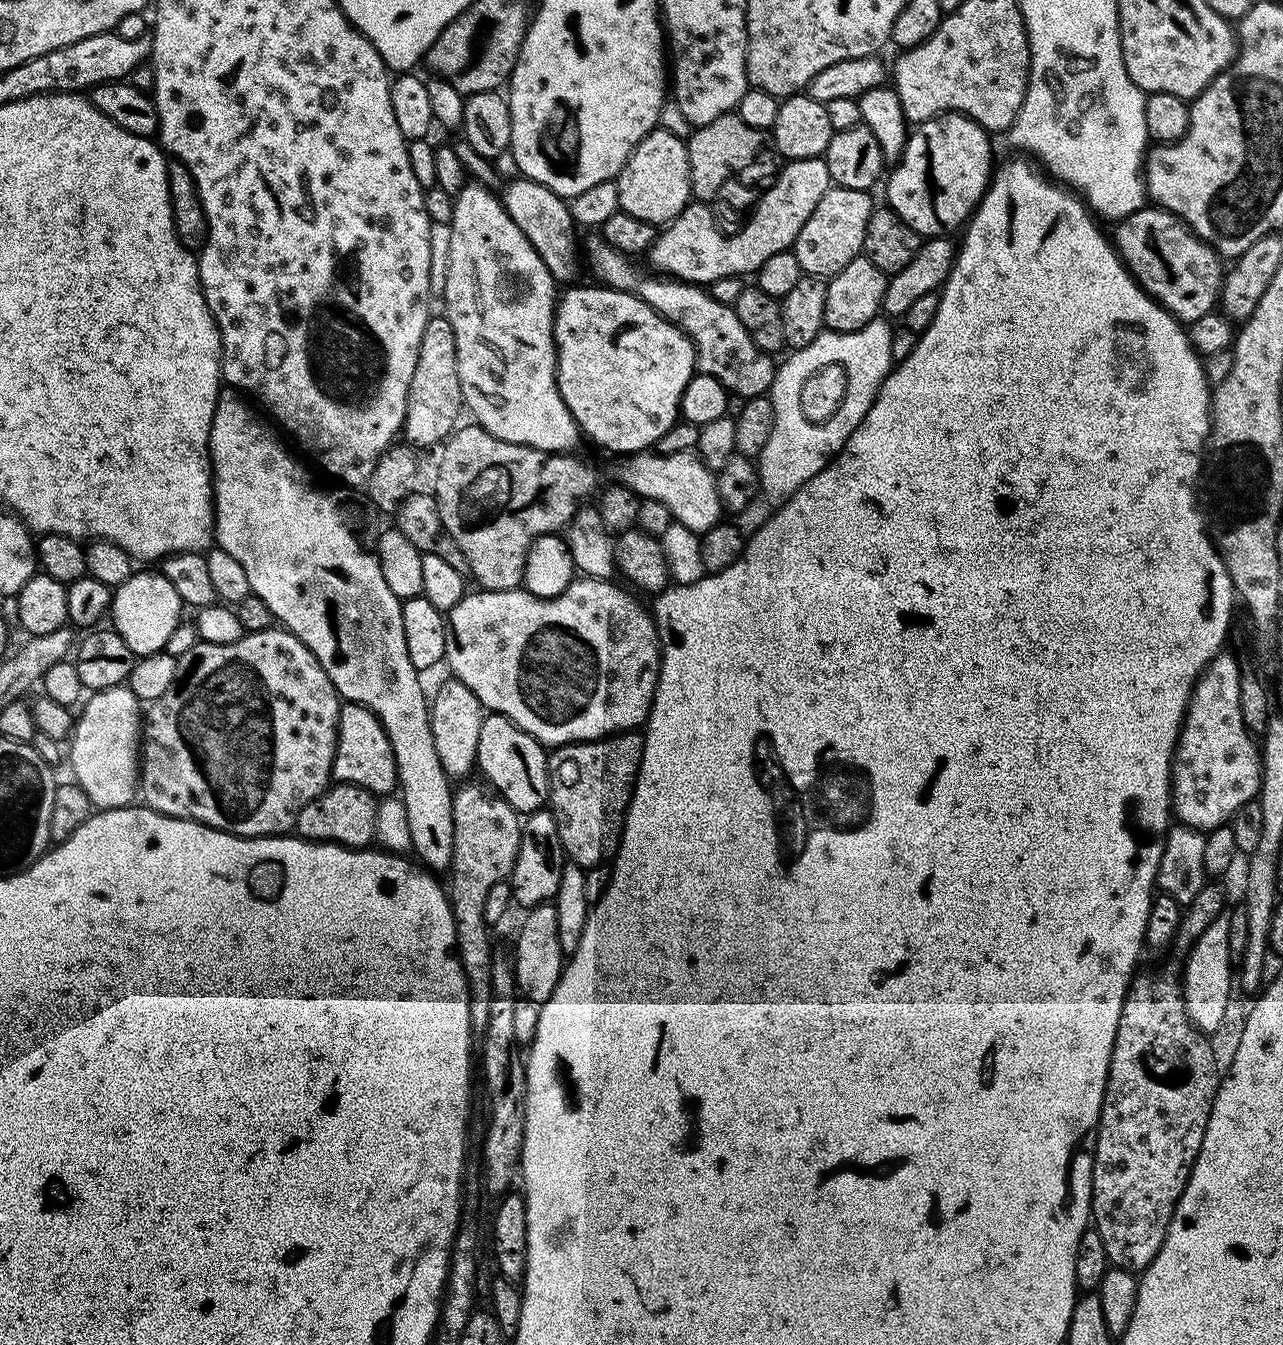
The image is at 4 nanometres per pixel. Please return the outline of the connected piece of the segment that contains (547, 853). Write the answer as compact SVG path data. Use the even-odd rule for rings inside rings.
M551 811L529 812L520 825L520 845L518 858L510 877L512 899L524 910L537 908L539 904L555 901L558 882L562 882L562 870L566 863L564 847L558 838L558 826Z

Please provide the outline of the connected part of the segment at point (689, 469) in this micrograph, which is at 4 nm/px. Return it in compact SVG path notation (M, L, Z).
M679 452L665 456L636 454L621 460L624 461L620 464L619 483L644 500L657 500L665 504L672 511L672 519L675 523L699 534L709 532L713 526L721 523L722 505L716 477L712 469L700 461L699 455L692 452Z

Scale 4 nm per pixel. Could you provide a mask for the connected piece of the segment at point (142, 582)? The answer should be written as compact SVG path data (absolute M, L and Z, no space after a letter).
M156 570L153 572L133 571L132 577L122 582L112 593L110 605L111 627L130 646L133 657L149 656L167 649L170 634L182 623L182 605L178 590L166 582L166 578Z

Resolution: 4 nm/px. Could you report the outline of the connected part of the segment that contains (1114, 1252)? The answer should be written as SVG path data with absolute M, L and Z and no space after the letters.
M1152 972L1149 976L1137 975L1128 989L1128 996L1122 1006L1122 1014L1118 1018L1118 1034L1114 1038L1114 1050L1110 1058L1108 1081L1104 1091L1104 1101L1100 1107L1100 1122L1096 1125L1096 1149L1092 1151L1092 1215L1091 1223L1094 1231L1102 1238L1102 1246L1106 1246L1108 1263L1111 1267L1121 1268L1123 1272L1143 1273L1144 1269L1154 1262L1158 1250L1162 1250L1162 1242L1168 1233L1170 1218L1176 1209L1178 1198L1186 1186L1192 1173L1194 1162L1198 1158L1198 1150L1202 1146L1202 1138L1206 1134L1206 1122L1220 1088L1222 1072L1216 1069L1216 1052L1207 1035L1192 1025L1188 1011L1184 1005L1184 990L1181 981L1172 972Z

